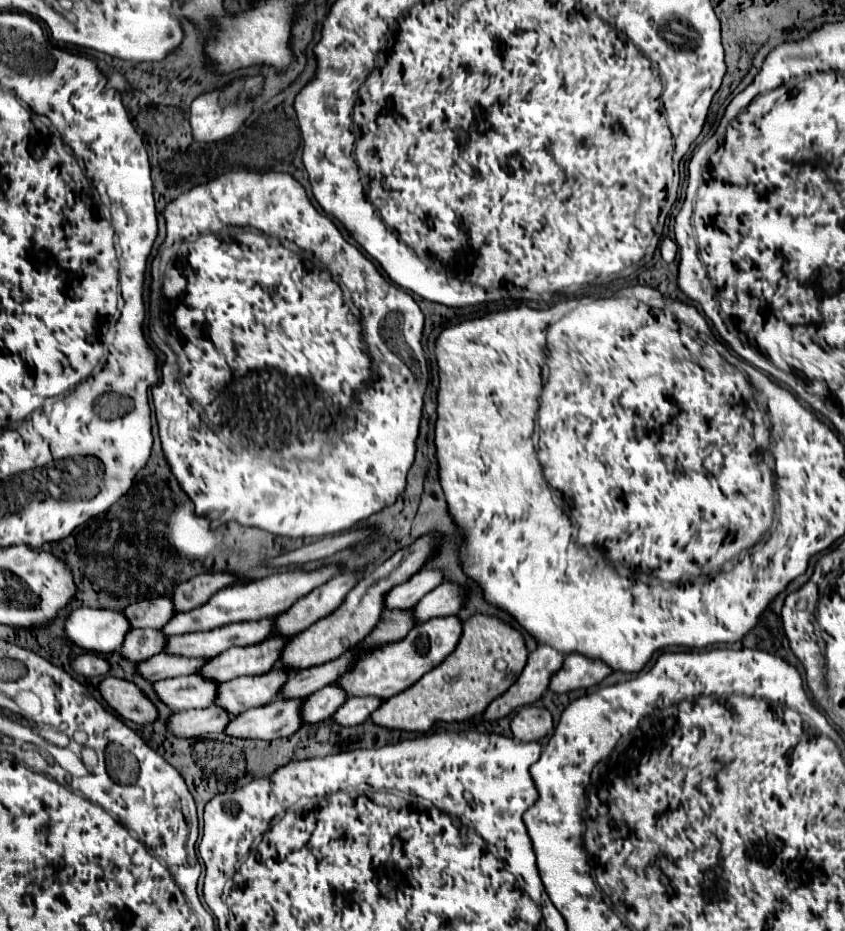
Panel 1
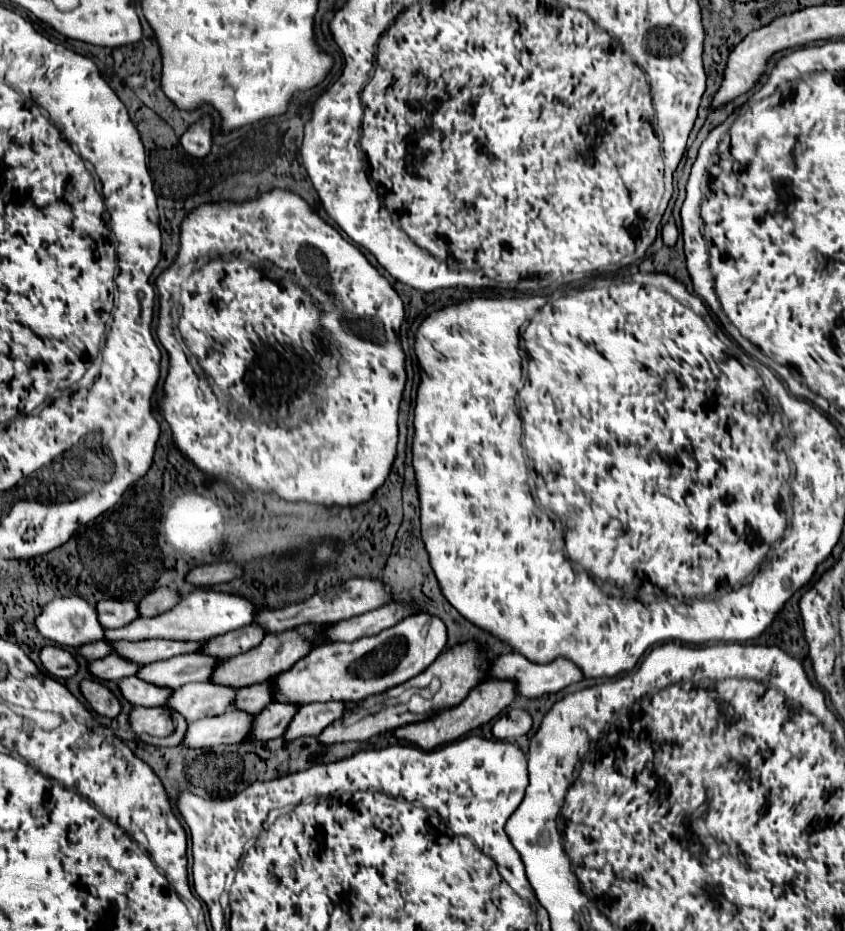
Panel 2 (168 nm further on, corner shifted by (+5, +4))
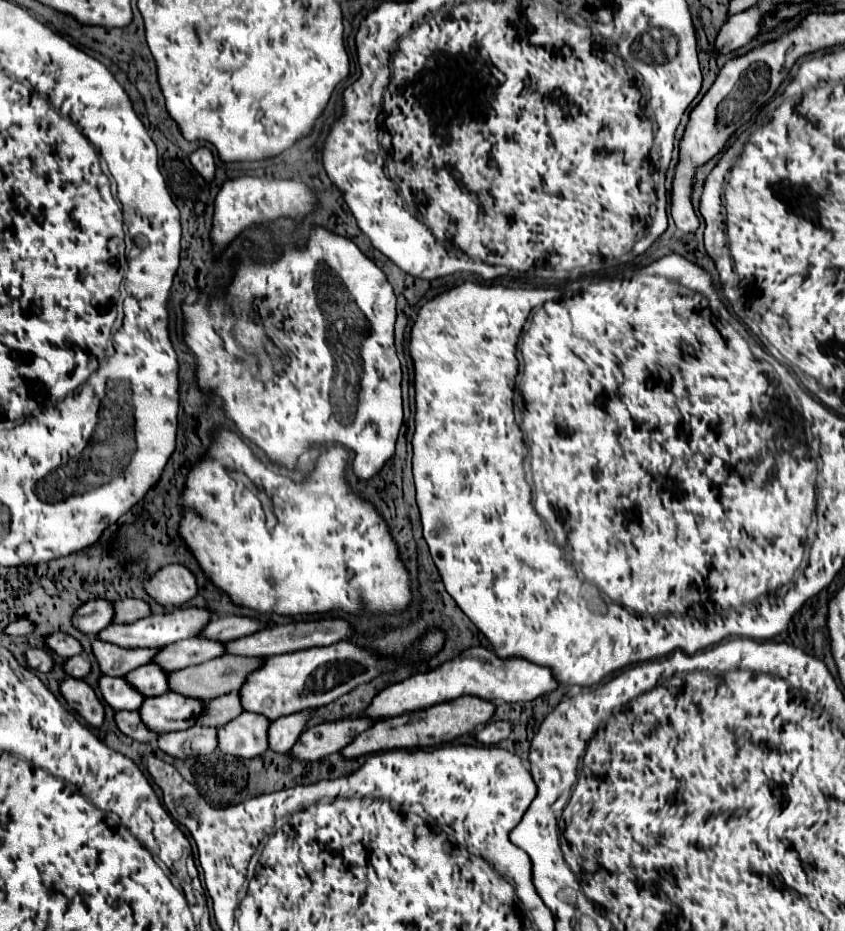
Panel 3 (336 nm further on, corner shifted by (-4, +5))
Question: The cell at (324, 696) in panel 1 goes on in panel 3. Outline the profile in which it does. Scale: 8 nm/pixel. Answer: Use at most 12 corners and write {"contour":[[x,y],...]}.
{"contour":[[241,713],[217,729],[217,751],[253,759],[267,751],[265,717]]}

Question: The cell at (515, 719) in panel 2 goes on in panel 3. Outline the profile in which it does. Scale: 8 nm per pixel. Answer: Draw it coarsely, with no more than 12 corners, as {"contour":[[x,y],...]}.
{"contour":[[491,721],[473,737],[483,745],[507,739],[511,725]]}

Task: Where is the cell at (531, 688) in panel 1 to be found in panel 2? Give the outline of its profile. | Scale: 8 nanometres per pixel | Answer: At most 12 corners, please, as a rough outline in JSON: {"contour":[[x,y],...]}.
{"contour":[[488,680],[470,698],[398,738],[430,750],[494,720],[518,696],[514,680]]}

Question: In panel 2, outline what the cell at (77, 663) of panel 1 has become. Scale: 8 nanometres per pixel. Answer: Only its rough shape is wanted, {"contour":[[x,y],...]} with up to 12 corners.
{"contour":[[44,646],[40,660],[56,678],[72,678],[76,656],[60,646]]}

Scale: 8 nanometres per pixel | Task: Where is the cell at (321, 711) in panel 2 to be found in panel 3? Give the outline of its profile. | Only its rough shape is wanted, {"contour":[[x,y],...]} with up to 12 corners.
{"contour":[[295,713],[271,721],[269,749],[287,753],[311,715]]}

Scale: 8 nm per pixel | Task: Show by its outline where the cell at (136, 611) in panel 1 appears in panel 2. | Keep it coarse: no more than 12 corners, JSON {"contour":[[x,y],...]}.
{"contour":[[98,602],[106,628],[122,628],[140,618],[138,602]]}

